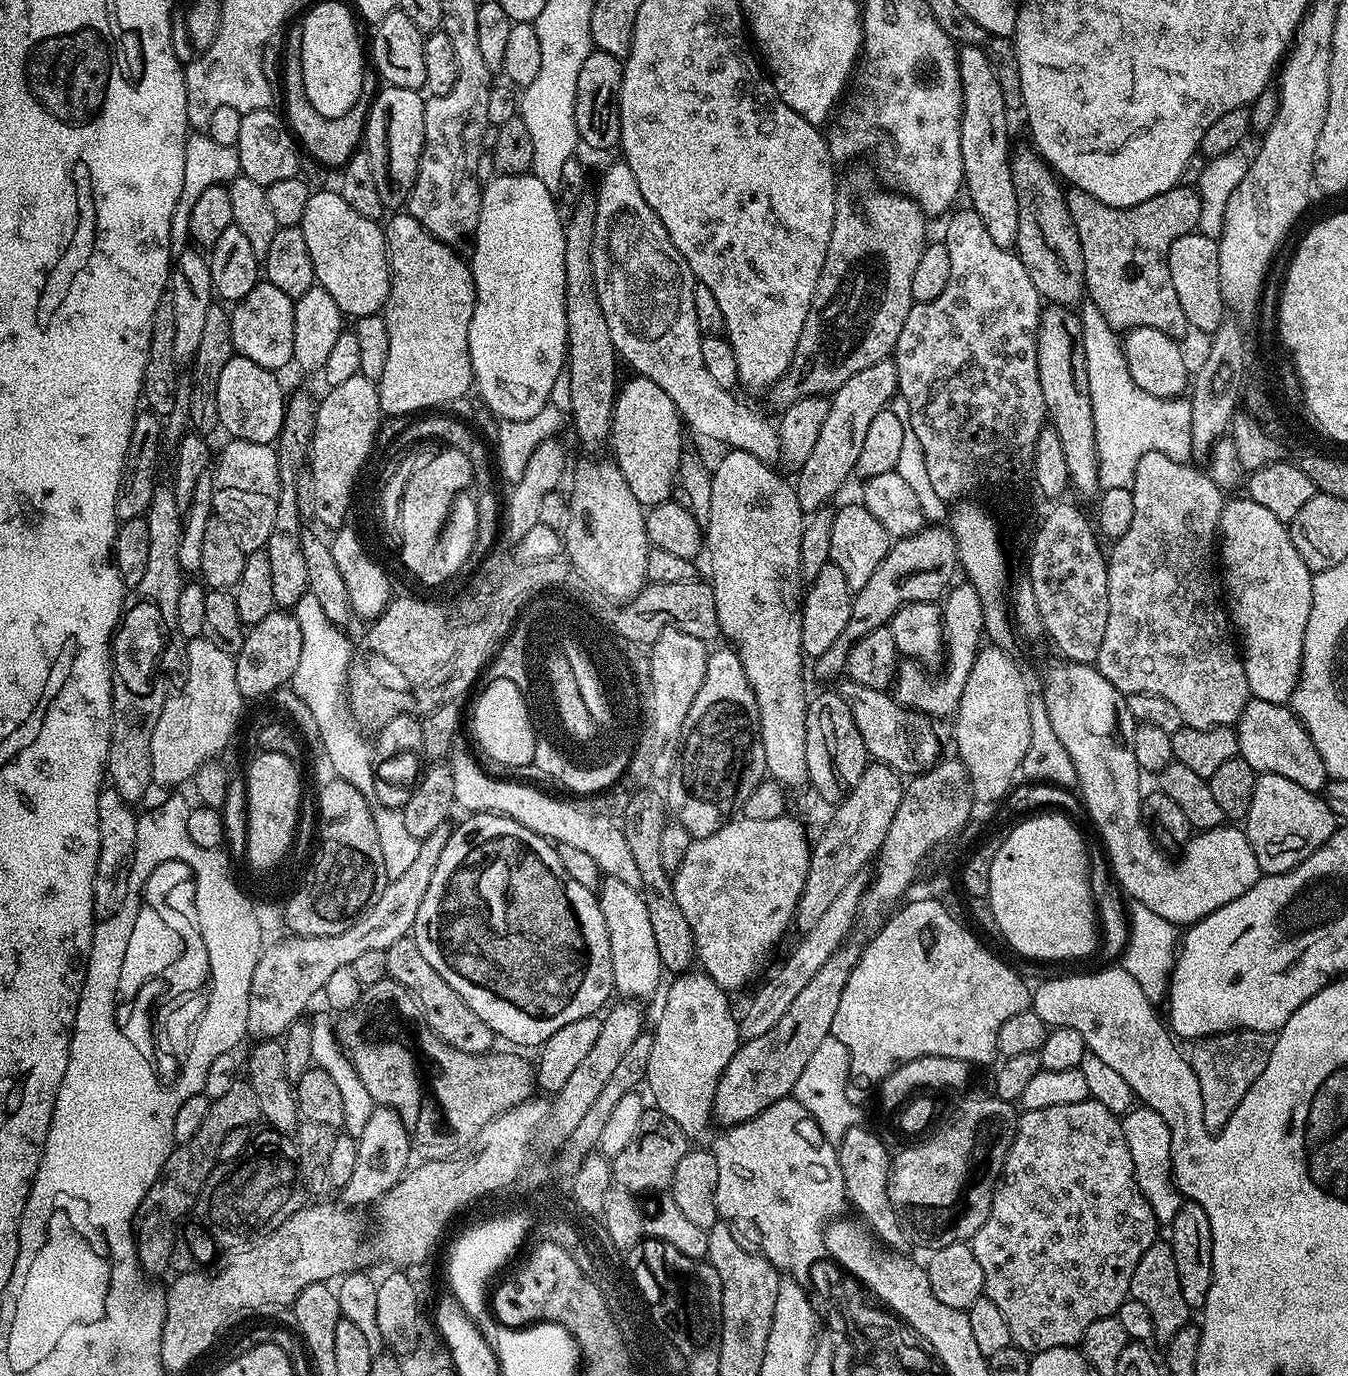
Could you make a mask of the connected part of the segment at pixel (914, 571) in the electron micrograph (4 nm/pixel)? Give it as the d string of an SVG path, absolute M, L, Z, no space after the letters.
M925 526L921 532L913 536L899 537L889 547L886 558L870 574L870 582L862 586L852 597L852 609L850 610L850 622L846 622L846 630L826 650L826 654L815 657L816 672L820 676L836 676L845 671L848 662L848 651L852 649L852 643L870 630L878 630L885 627L891 621L892 615L903 604L918 602L936 602L949 591L953 583L952 575L958 572L958 553L956 551L956 539L951 531L944 526Z

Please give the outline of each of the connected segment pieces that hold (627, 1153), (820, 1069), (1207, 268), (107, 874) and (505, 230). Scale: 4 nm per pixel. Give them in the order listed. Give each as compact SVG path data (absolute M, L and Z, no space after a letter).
M655 1106L649 1107L642 1114L642 1122L638 1122L638 1134L634 1134L634 1142L630 1142L630 1146L626 1146L626 1150L614 1158L617 1182L633 1194L663 1193L671 1189L674 1170L678 1170L678 1162L682 1162L689 1150L690 1137L682 1130L682 1126L678 1126L674 1118L666 1118L666 1114L662 1114Z
M827 1036L820 1043L818 1050L806 1062L802 1074L798 1077L794 1098L818 1122L822 1134L833 1142L839 1142L846 1134L846 1130L857 1127L856 1112L857 1105L846 1098L846 1086L848 1085L848 1071L850 1070L850 1056L846 1054L846 1048L838 1042L838 1038Z
M1199 230L1178 238L1168 251L1170 282L1178 293L1182 314L1186 314L1189 329L1214 334L1226 323L1224 307L1226 301L1222 294L1222 282L1218 274L1218 254L1220 245L1217 240L1204 236Z
M108 786L101 791L98 798L100 849L98 850L98 866L94 878L94 910L92 911L93 917L97 921L118 914L118 910L126 898L128 879L132 873L132 863L134 862L136 843L138 842L137 819L138 816L133 805L128 804L122 798L122 794L116 792L115 788Z
M531 174L522 176L493 175L493 180L483 185L480 193L480 213L478 214L478 226L474 237L476 249L470 255L470 267L472 269L472 281L476 287L476 305L474 306L474 318L470 318L470 334L468 335L468 349L472 359L472 378L475 391L480 391L484 404L500 420L525 420L534 418L538 410L549 407L552 391L556 383L561 383L562 373L566 368L568 355L568 335L566 334L566 306L564 295L566 294L566 242L564 241L565 221L560 220L561 209L558 207L557 197L553 189L546 187L539 178Z

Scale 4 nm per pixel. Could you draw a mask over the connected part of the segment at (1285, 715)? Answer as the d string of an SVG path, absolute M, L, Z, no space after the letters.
M1249 699L1234 727L1240 747L1239 759L1250 762L1257 774L1277 772L1282 774L1282 778L1290 778L1290 782L1298 782L1302 790L1323 793L1324 786L1330 779L1326 762L1322 762L1322 754L1318 754L1310 734L1291 707Z

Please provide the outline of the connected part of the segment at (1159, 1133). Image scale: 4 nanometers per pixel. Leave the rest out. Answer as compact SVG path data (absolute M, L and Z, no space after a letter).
M1136 1106L1128 1117L1126 1115L1123 1117L1122 1123L1126 1134L1126 1146L1130 1146L1130 1158L1138 1190L1142 1190L1157 1225L1171 1225L1172 1219L1180 1209L1182 1197L1172 1180L1170 1126L1166 1126L1166 1122L1162 1122L1162 1118L1157 1112L1143 1106Z

